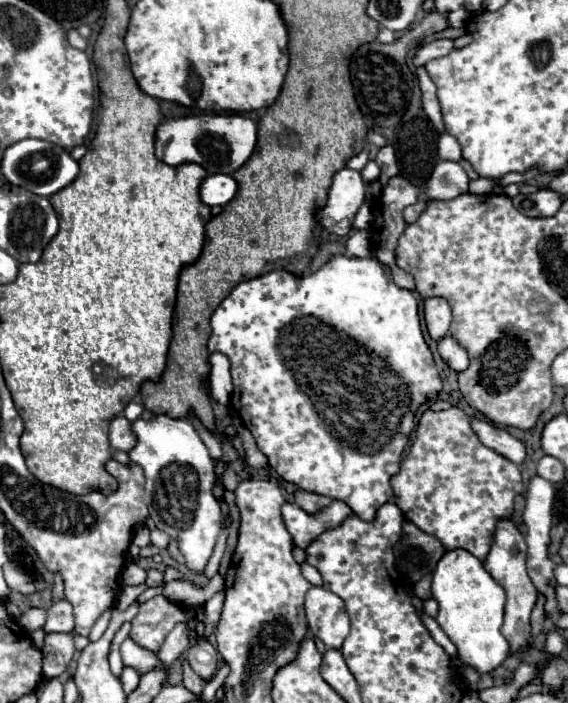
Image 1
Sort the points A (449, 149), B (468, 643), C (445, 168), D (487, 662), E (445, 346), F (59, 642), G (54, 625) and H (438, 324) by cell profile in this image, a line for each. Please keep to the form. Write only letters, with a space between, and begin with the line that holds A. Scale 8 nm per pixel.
A
B D
C
E
F
G
H

